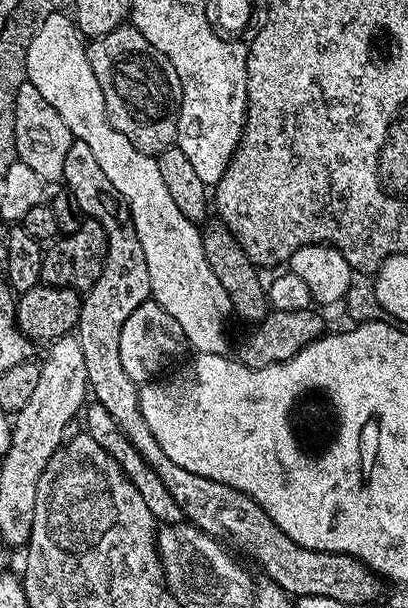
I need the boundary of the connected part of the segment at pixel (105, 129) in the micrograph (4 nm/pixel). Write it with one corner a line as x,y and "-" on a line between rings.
52,16
41,23
28,46
26,79
40,90
56,114
64,120
75,140
85,142
92,150
96,163
108,182
116,186
132,214
140,246
144,246
144,262
148,262
150,295
184,330
187,345
195,353
220,352
226,349
226,315
232,309
228,290
220,286
220,278
212,274
204,258
202,233
199,225
180,214
164,186
157,159
149,152
141,152
120,130
110,124
104,106
104,94
86,53
87,41
78,26
61,16

